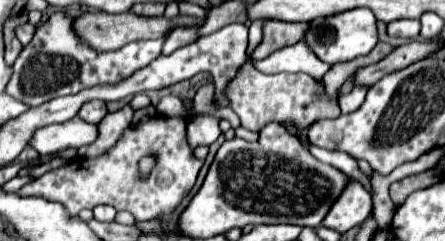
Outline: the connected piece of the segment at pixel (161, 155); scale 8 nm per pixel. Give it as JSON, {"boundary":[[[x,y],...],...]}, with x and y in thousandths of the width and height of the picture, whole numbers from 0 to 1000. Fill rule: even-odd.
{"boundary":[[[348,477],[317,519],[285,527],[267,585],[222,651],[173,651],[151,685],[106,710],[97,734],[61,759],[38,801],[92,809],[115,834],[137,834],[160,892],[178,892],[182,867],[209,867],[218,851],[254,851],[263,876],[294,876],[312,925],[366,917],[380,900],[411,817],[434,784],[456,668],[434,643],[420,585],[420,494]],[[326,643],[348,651],[348,693],[335,734],[317,734],[312,668]]]}

